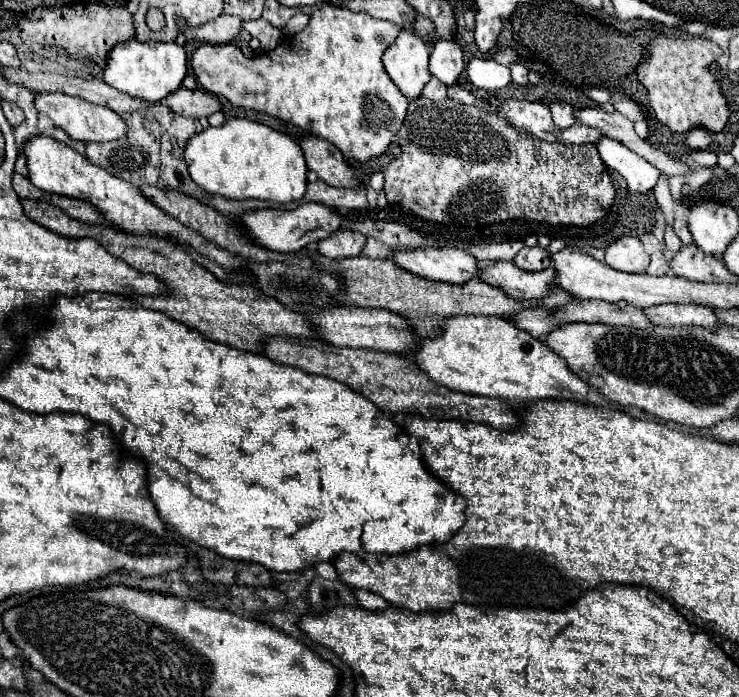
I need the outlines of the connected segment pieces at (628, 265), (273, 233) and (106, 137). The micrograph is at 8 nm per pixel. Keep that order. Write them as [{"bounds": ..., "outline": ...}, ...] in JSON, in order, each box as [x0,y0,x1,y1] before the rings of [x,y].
[{"bounds":[606,237,650,273],"outline":[[[620,237],[614,245],[606,249],[606,259],[610,267],[626,273],[646,273],[650,255],[638,237]]]},{"bounds":[244,203,342,253],"outline":[[[302,203],[300,207],[292,211],[282,209],[262,209],[252,211],[244,215],[244,229],[256,239],[258,243],[264,243],[264,247],[280,251],[280,253],[296,253],[310,243],[318,243],[322,239],[328,239],[332,233],[336,233],[342,225],[342,217],[324,203]]]},{"bounds":[36,93,128,143],"outline":[[[40,93],[36,97],[36,109],[40,113],[46,113],[54,121],[54,125],[64,129],[72,139],[78,139],[78,141],[84,141],[84,143],[116,141],[116,139],[122,139],[128,133],[126,121],[118,113],[114,113],[112,109],[102,107],[102,105],[92,105],[92,103],[88,103],[80,97],[72,97],[72,95],[66,95],[66,93]]]}]

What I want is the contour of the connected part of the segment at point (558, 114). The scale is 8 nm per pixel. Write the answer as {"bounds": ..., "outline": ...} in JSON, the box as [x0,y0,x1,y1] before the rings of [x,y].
{"bounds":[550,101,574,129],"outline":[[[560,101],[560,103],[552,103],[550,105],[550,113],[552,113],[552,119],[554,123],[560,127],[560,129],[568,129],[574,125],[574,109],[566,103],[566,101]]]}

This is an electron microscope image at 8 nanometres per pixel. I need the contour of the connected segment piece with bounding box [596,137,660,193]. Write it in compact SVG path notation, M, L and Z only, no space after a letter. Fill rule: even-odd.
M602 137L600 141L596 141L596 149L598 149L602 161L606 163L606 167L618 171L628 181L630 191L646 193L656 185L658 175L660 175L656 171L656 167L652 167L640 155L632 153L620 141L610 139L610 137Z

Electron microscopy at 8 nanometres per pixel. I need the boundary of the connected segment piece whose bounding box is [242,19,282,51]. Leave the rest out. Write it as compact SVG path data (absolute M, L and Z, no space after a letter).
M258 19L258 21L244 21L242 27L244 27L252 37L256 37L256 39L260 41L260 45L262 45L264 51L276 49L278 43L280 43L280 39L282 39L282 31L276 29L276 27L272 27L270 23L266 23L266 21L262 21L262 19Z

